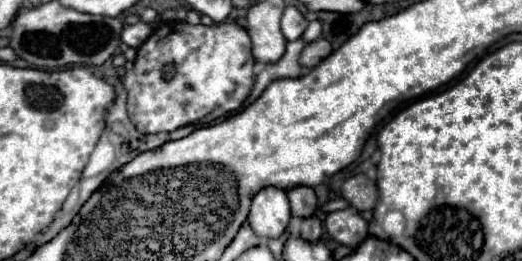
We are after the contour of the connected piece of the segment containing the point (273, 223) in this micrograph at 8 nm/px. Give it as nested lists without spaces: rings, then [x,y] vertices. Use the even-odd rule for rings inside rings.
[[[263,188],[255,194],[249,224],[257,236],[279,238],[291,220],[291,204],[285,190]]]

